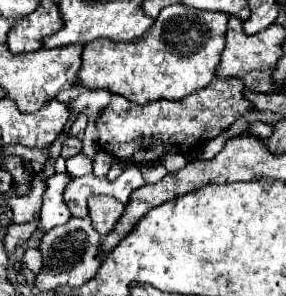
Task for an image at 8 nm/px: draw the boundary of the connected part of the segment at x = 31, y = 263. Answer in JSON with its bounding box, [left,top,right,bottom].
[23,249,43,273]

